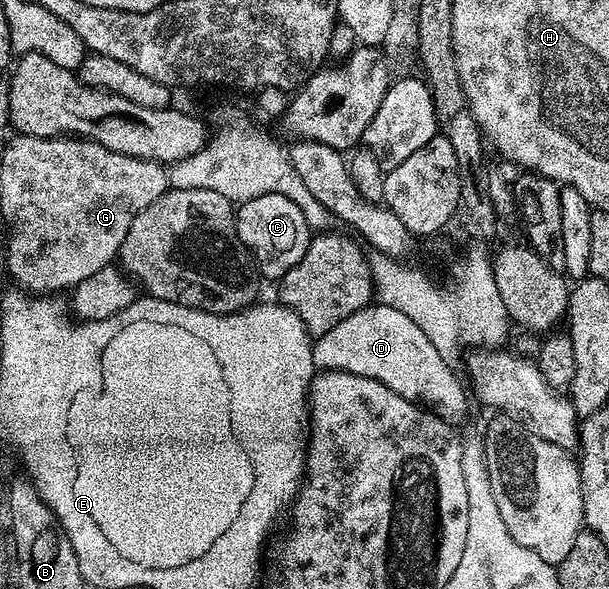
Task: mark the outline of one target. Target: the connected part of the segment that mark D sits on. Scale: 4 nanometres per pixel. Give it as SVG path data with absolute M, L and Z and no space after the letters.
M378 304L361 307L316 337L312 341L311 351L316 371L340 370L377 380L385 384L385 388L393 388L397 396L424 410L436 412L451 424L467 414L467 400L451 371L452 363L443 359L430 343L429 336L425 336L425 332L421 332L421 328L417 328L409 316L397 312L397 308Z

